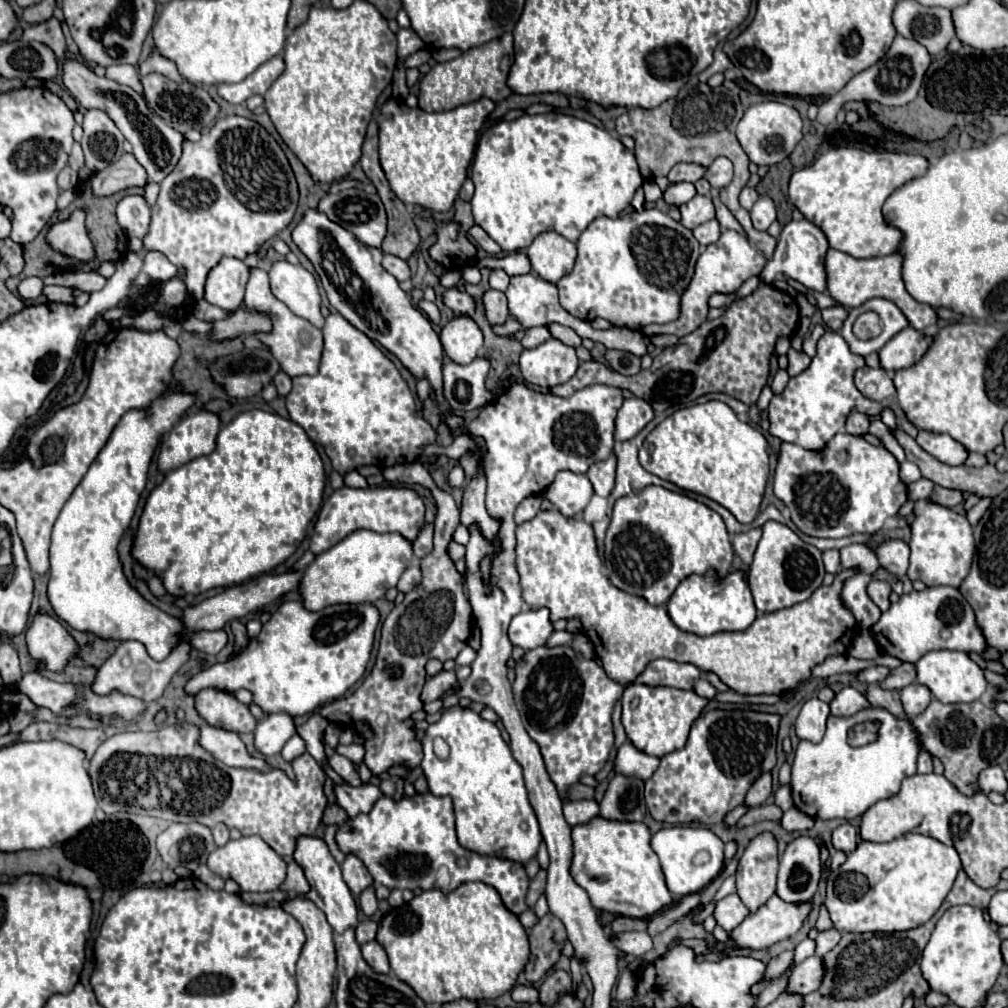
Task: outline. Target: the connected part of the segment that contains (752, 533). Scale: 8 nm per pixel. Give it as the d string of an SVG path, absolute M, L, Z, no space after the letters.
M752 528L748 532L742 532L742 534L736 534L734 540L732 540L732 546L734 546L734 552L742 558L744 564L750 564L752 562L752 556L754 556L754 550L758 546L758 538L762 536L762 530L760 528Z

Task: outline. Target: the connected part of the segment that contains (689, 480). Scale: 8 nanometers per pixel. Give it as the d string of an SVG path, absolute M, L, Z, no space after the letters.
M712 400L682 408L662 420L640 448L640 464L650 474L676 484L728 508L738 522L750 524L760 508L768 482L766 438L746 422L740 422L730 406Z

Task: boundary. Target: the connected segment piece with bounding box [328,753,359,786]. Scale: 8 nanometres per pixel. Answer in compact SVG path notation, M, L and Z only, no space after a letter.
M335 753L329 758L328 763L348 784L359 786L359 774L355 769L354 763L350 762L348 758Z

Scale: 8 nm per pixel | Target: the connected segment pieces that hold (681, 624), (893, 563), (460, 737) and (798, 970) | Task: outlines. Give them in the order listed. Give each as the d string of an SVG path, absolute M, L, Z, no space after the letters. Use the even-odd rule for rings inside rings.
M712 572L706 576L692 574L684 578L666 604L670 620L684 632L696 636L712 636L716 632L736 632L746 630L756 620L756 606L746 586L746 576L742 572L730 572L726 578L716 578Z
M884 540L872 552L876 554L880 568L884 568L886 572L890 572L894 576L906 574L906 566L908 566L908 558L910 558L910 548L906 542Z
M460 704L450 706L442 712L440 720L430 724L426 728L426 734L422 738L422 762L420 768L428 780L428 790L436 796L440 794L450 794L454 800L454 812L456 812L456 832L458 832L458 840L462 846L478 852L478 854L498 854L516 862L526 864L530 858L536 856L538 846L540 846L540 828L538 828L538 820L536 814L528 802L528 794L526 794L526 786L524 786L524 778L522 778L522 766L514 760L510 746L504 742L498 726L494 722L488 722L484 718L480 718L478 712L464 708ZM434 738L444 738L448 748L450 748L450 756L446 760L440 760L434 754L432 742ZM526 822L528 828L522 830L520 824Z
M812 956L792 966L792 972L786 982L786 992L806 996L818 990L820 984L822 984L822 960L818 956Z

